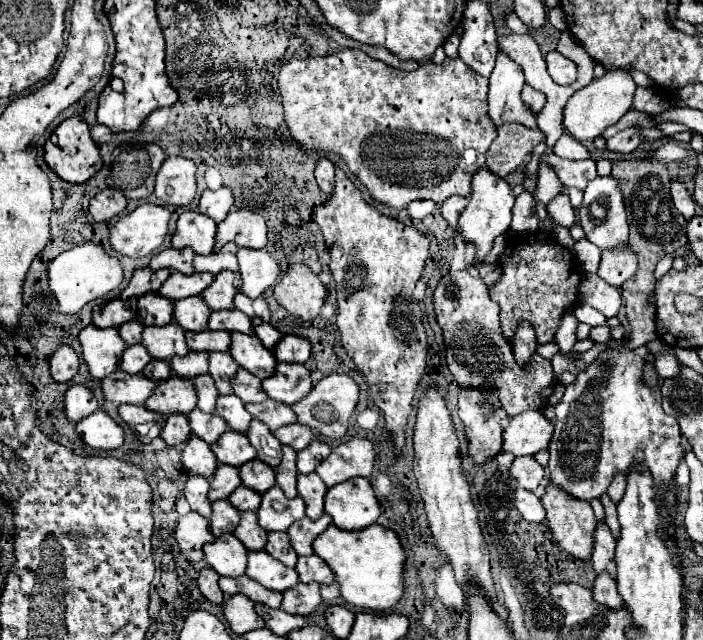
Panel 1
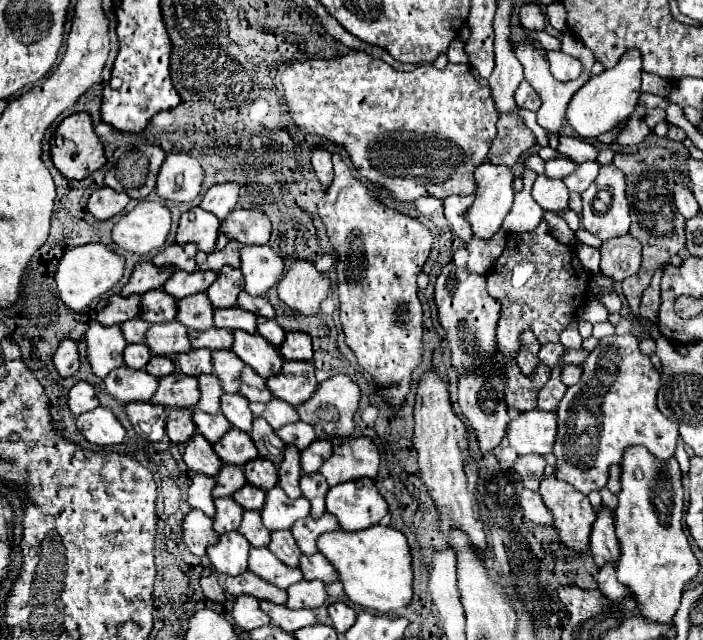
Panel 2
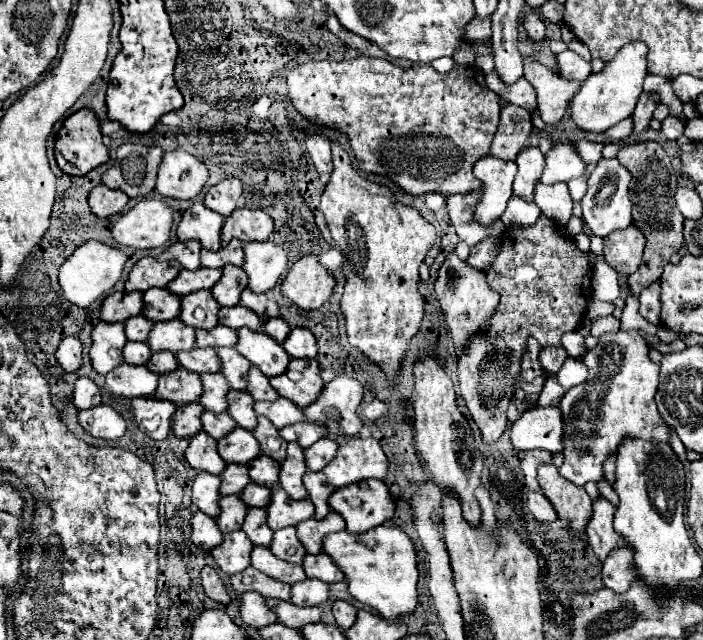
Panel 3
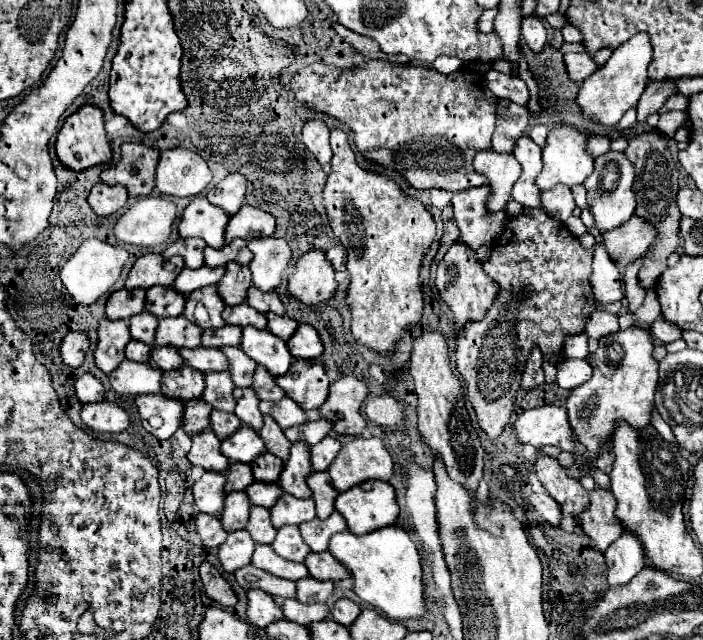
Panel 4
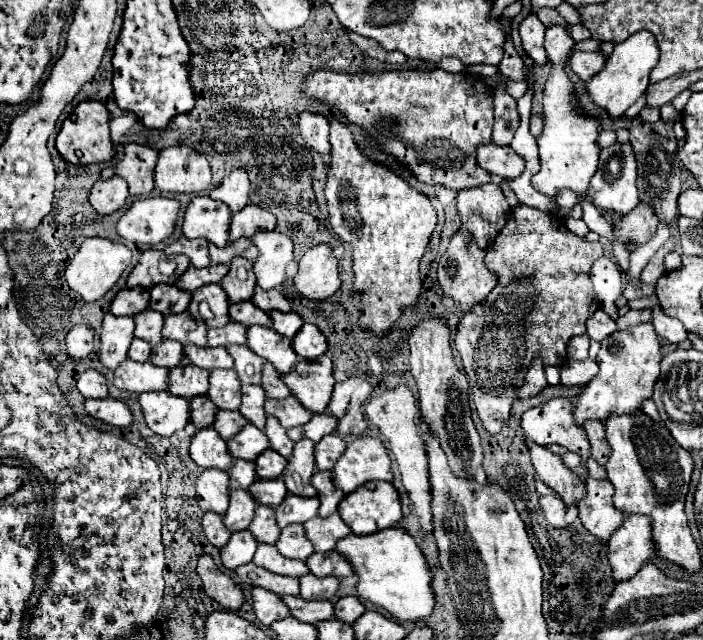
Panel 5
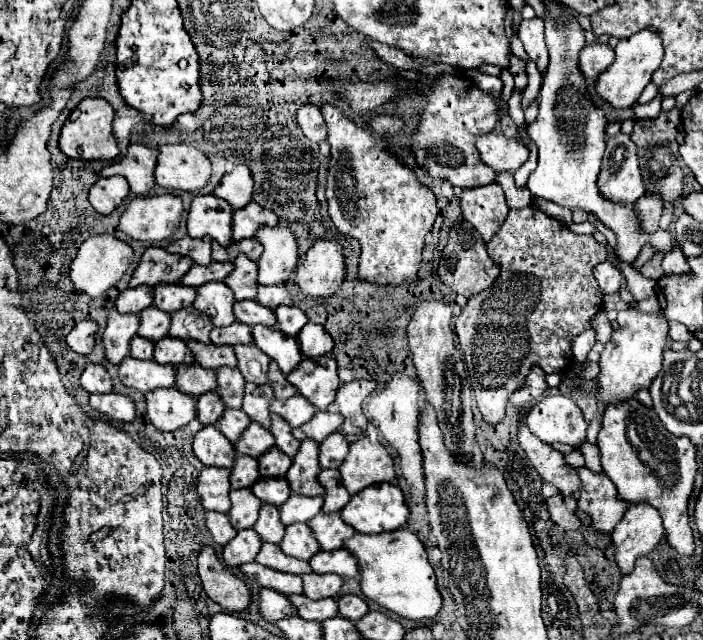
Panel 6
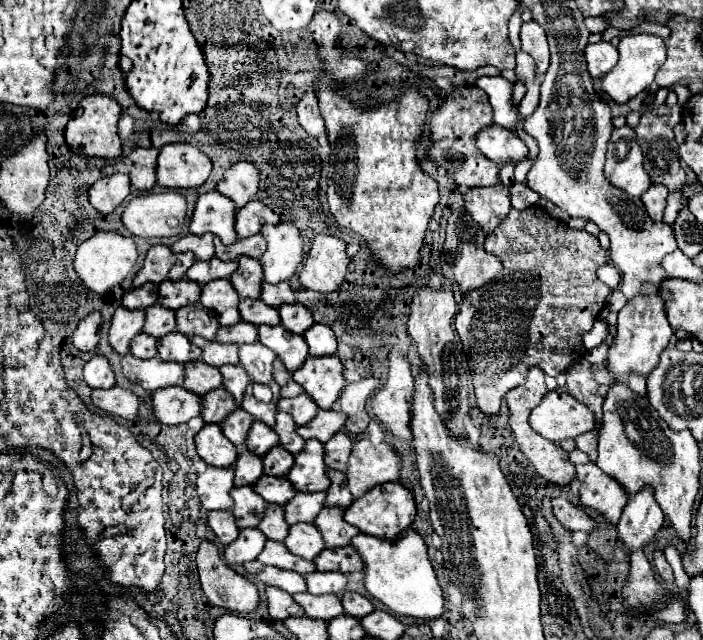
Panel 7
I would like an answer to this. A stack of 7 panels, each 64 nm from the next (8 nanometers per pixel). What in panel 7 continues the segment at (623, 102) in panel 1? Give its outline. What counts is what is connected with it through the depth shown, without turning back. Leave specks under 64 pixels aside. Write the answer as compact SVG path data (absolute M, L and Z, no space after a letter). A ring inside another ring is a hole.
M634 34L634 36L620 38L618 52L620 52L620 60L602 78L602 90L612 100L622 104L622 102L628 102L630 98L634 98L636 94L640 94L642 90L646 90L654 82L656 72L660 70L660 66L666 60L666 44L664 44L664 40L660 36L654 36L654 34Z

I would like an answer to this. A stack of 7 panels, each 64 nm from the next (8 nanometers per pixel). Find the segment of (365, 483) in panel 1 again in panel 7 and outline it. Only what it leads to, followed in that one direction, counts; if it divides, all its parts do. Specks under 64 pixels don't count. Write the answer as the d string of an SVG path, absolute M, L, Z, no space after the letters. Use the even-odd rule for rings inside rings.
M386 482L386 484L380 484L372 490L368 490L362 498L354 500L344 512L344 520L348 524L356 526L364 534L378 536L382 540L394 540L400 532L404 532L412 526L414 518L416 518L414 494L400 482Z

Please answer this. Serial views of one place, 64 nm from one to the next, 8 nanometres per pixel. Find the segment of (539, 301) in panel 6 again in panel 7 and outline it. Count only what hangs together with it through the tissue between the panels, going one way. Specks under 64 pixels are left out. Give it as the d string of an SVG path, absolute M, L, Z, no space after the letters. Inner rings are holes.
M532 206L522 212L512 208L494 232L488 234L486 250L496 254L504 268L500 276L484 284L484 288L464 294L460 312L456 314L456 332L468 356L478 408L484 414L498 414L504 394L520 386L532 366L542 368L548 376L558 376L586 354L582 336L592 328L610 294L610 288L596 276L596 270L604 266L608 258L596 236L586 230L566 228L564 222L552 218L542 206Z

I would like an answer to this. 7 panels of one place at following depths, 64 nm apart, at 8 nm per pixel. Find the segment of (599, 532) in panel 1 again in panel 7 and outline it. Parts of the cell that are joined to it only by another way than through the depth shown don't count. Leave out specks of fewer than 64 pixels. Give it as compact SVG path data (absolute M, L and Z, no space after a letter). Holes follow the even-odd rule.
M592 462L584 466L576 466L576 478L580 480L582 506L602 512L608 522L616 524L628 500L628 496L620 492L620 484L616 484L612 476L600 472L600 468L596 468L596 464Z

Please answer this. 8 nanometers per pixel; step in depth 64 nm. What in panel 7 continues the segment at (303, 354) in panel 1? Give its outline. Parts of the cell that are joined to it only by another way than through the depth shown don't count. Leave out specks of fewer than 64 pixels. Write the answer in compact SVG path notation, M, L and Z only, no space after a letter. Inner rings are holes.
M314 324L306 334L306 344L308 344L308 354L310 356L326 356L326 354L336 354L338 342L330 326L326 324Z

